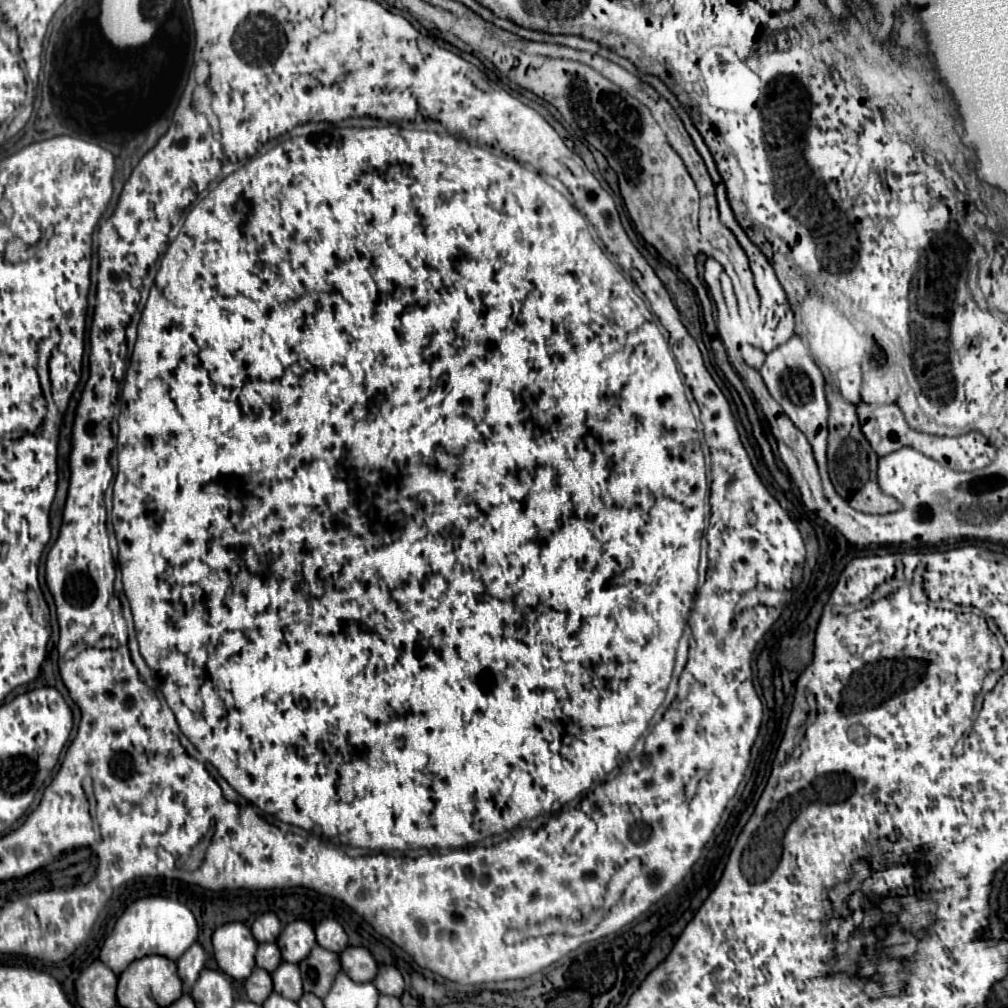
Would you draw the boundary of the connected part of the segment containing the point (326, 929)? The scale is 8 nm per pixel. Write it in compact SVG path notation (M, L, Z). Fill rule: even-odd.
M323 920L315 926L315 934L317 944L331 952L343 952L347 948L347 934L337 920Z

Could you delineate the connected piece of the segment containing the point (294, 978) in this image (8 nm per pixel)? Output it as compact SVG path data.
M281 962L277 970L271 974L273 978L273 988L277 994L289 1000L299 1000L303 990L301 990L301 974L299 966L291 962Z

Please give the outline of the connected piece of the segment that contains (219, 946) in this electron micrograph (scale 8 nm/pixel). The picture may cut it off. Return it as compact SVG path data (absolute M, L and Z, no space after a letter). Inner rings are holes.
M229 922L213 932L213 952L217 966L233 980L249 978L255 968L257 942L241 922Z

